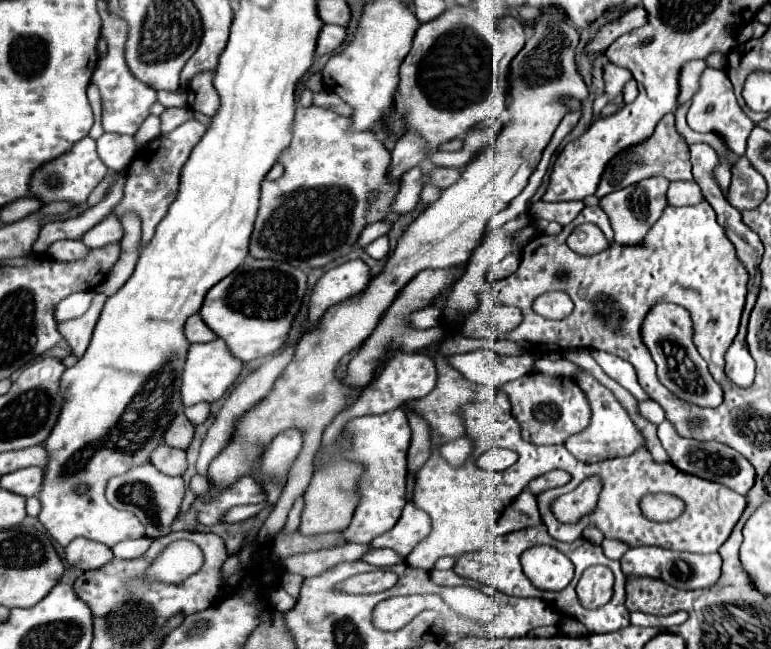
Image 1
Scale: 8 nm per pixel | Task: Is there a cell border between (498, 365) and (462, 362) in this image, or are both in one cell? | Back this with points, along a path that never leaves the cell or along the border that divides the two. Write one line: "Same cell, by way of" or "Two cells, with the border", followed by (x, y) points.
Same cell, by way of (487, 368)

